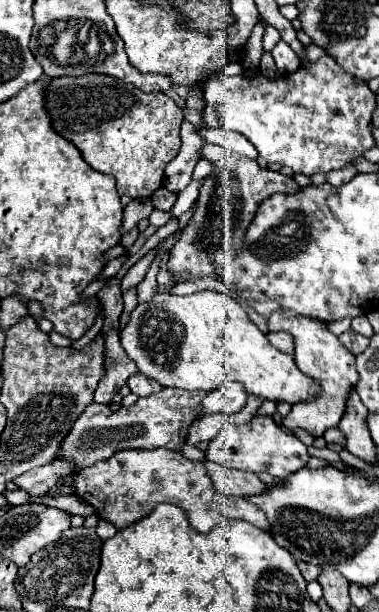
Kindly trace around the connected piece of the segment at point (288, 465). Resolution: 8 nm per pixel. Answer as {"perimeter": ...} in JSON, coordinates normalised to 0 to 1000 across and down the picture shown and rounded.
{"perimeter":[[[673,681],[652,694],[609,694],[599,691],[588,704],[557,717],[541,747],[562,757],[578,757],[599,766],[636,766],[657,773],[715,773],[726,779],[757,779],[805,763],[815,753],[810,730],[778,714],[752,708],[741,698],[720,691],[715,681]]]}

